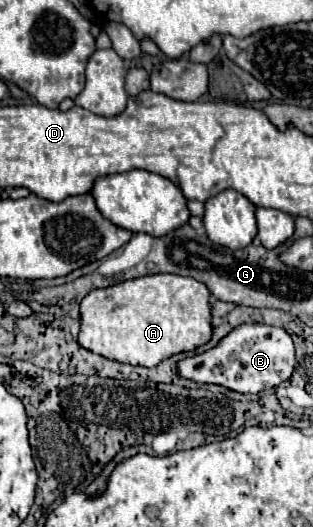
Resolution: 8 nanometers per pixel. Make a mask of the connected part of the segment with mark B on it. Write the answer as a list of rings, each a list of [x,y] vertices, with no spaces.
[[[259,323],[239,325],[231,333],[227,333],[213,349],[197,353],[193,357],[185,357],[177,363],[181,379],[223,385],[237,393],[261,393],[263,389],[277,387],[291,377],[293,367],[295,349],[289,333],[281,327],[269,327]]]

